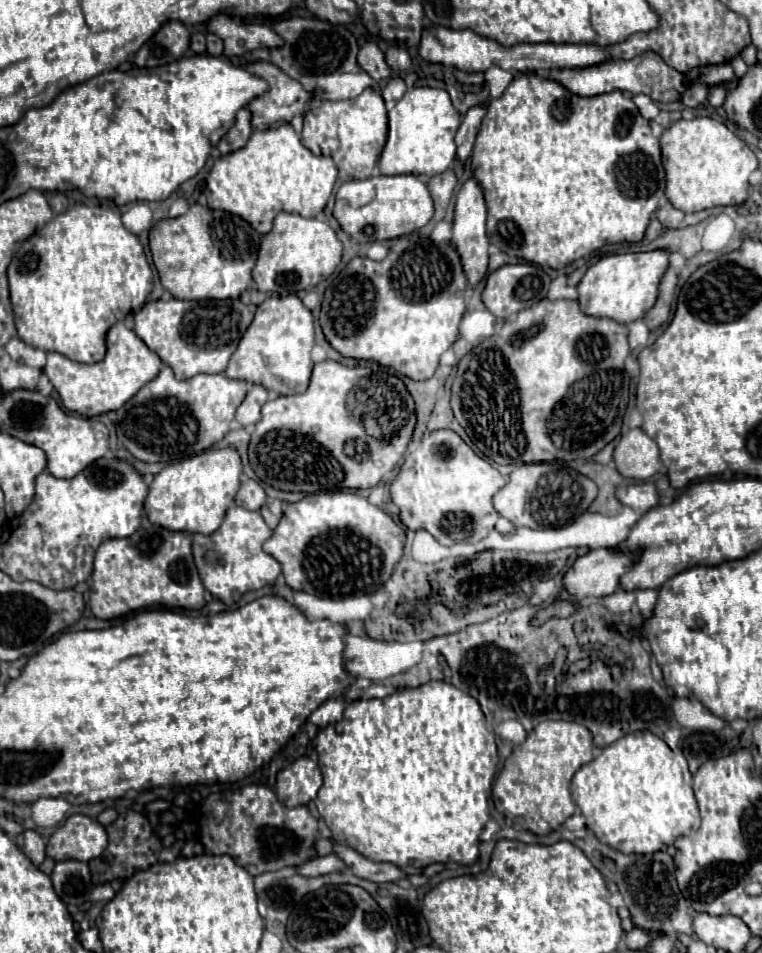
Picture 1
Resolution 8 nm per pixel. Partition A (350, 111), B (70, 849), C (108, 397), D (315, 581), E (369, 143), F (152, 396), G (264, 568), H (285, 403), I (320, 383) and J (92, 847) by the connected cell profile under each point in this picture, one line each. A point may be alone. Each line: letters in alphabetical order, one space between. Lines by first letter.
A E
B J
C
D
F
G
H I

